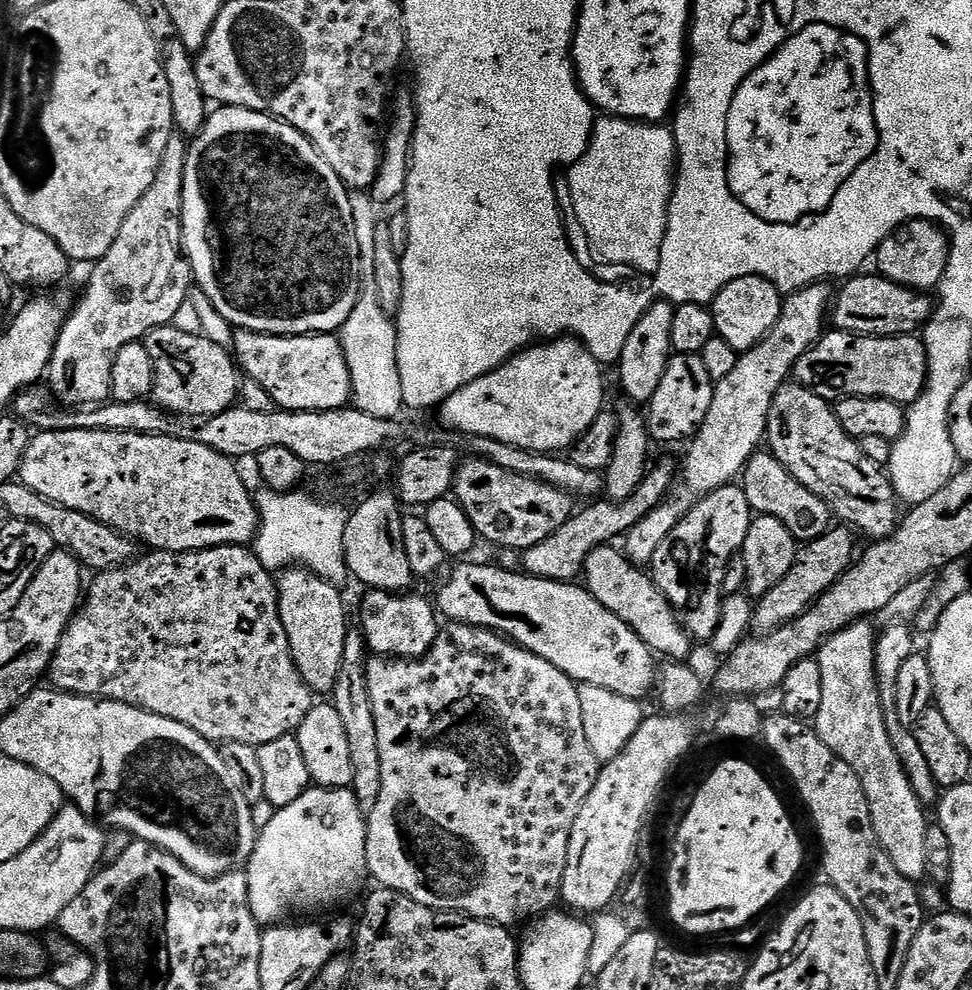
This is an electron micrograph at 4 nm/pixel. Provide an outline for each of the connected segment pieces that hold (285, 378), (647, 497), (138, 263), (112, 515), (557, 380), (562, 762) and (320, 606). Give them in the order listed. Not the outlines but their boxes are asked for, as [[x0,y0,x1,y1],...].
[[231,330,353,412],[523,460,672,582],[46,134,194,406],[18,428,260,554],[439,336,605,454],[366,622,602,930],[276,566,350,694]]

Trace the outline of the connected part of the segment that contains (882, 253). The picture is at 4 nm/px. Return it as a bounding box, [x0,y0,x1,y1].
[874,220,949,294]

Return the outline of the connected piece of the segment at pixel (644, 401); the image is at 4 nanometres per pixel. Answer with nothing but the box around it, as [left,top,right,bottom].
[618,299,676,406]

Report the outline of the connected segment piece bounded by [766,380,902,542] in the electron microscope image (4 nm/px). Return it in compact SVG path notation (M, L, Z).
M795 381L783 384L771 403L766 442L788 473L828 503L841 525L869 536L872 542L885 540L895 532L902 508L891 480L881 465L866 458L859 441L846 434L829 401Z

